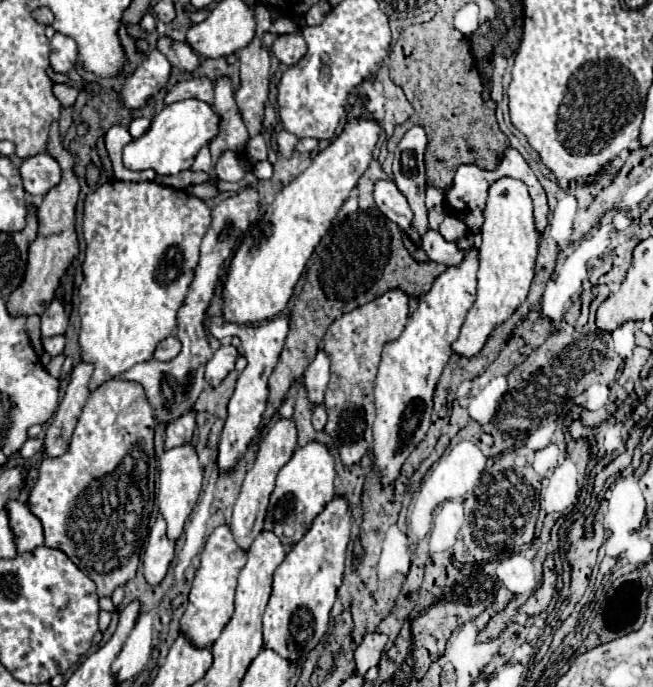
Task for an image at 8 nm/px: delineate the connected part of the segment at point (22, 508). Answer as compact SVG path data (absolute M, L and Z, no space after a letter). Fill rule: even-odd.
M9 500L5 504L7 516L9 516L9 526L15 536L17 544L17 554L25 554L35 550L37 546L43 546L43 528L39 518L31 514L31 510L25 504L19 504L15 500Z

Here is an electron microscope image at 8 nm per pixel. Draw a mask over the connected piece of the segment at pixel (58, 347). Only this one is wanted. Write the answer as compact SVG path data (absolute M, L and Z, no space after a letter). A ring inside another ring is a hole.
M57 334L57 336L41 336L41 344L43 344L43 350L49 352L51 356L57 356L63 352L63 346L65 346L65 336L63 334Z

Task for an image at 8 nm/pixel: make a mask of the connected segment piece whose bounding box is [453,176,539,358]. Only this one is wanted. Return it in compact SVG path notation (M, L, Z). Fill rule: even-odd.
M503 176L491 184L483 216L485 222L481 226L483 244L479 252L481 266L477 274L479 280L477 300L467 312L459 338L453 342L453 350L467 358L475 356L487 342L491 330L497 324L505 322L515 312L515 308L525 300L529 292L529 284L535 274L535 258L537 258L537 242L539 242L529 188L525 182L517 178Z

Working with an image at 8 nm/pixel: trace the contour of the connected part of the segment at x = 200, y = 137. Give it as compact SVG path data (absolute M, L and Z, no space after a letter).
M183 100L171 106L165 106L159 114L153 116L149 130L141 136L131 140L123 148L123 164L129 170L155 170L157 174L179 174L187 170L199 152L199 148L211 138L215 138L219 130L219 118L211 106L199 100Z

